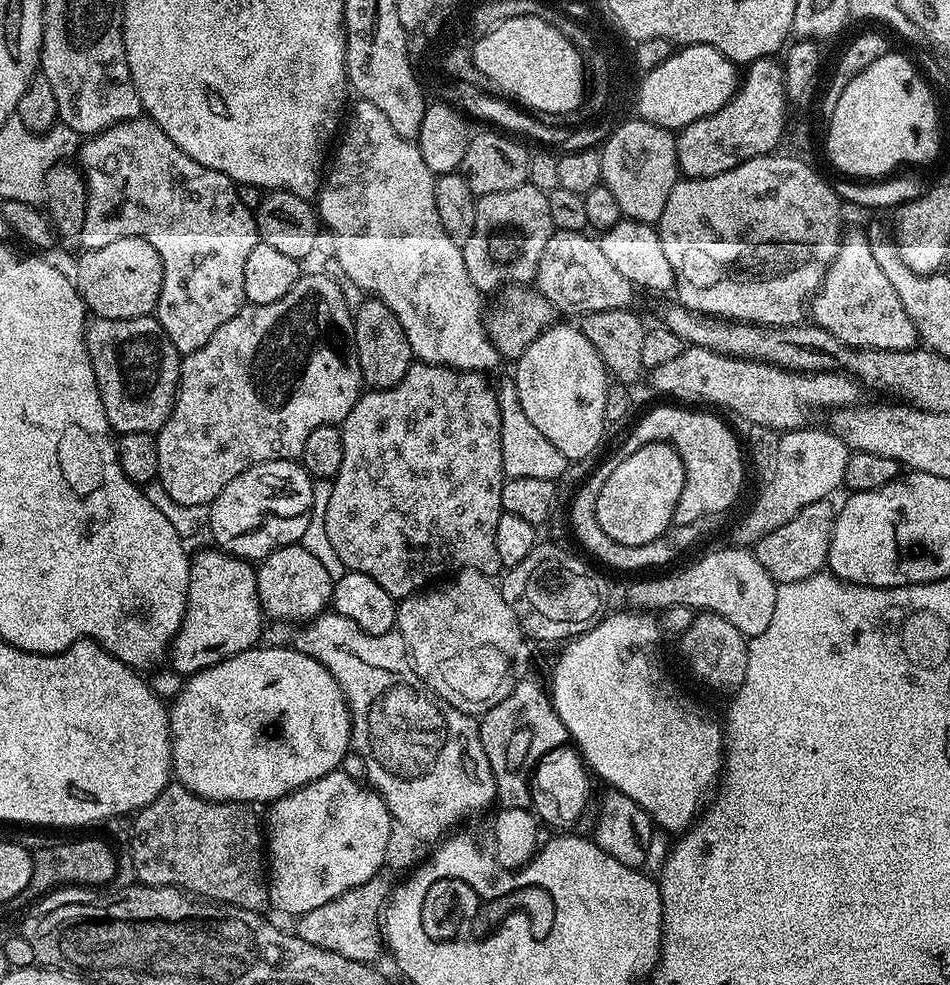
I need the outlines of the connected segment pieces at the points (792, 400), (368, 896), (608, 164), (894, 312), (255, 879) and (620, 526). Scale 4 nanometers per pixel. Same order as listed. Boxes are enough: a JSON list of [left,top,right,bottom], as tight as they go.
[[650,346,862,434],[295,875,390,961],[599,116,680,225],[810,231,918,350],[132,782,269,912],[595,444,685,546]]

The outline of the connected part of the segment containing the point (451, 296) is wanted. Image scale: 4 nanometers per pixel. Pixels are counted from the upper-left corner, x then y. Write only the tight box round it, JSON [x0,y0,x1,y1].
[318,99,502,373]

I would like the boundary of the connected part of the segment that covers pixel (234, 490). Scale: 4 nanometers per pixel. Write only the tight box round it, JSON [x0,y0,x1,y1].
[206,460,313,562]

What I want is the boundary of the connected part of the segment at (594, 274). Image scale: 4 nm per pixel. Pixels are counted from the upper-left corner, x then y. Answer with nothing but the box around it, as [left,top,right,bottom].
[535,231,634,318]

